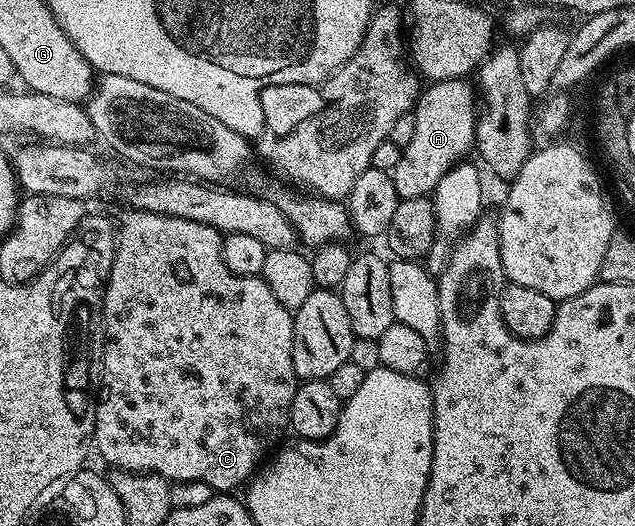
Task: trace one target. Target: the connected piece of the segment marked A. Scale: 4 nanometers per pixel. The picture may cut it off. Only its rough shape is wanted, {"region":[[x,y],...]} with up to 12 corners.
{"region":[[430,83],[392,172],[425,199],[475,150],[476,87]]}

